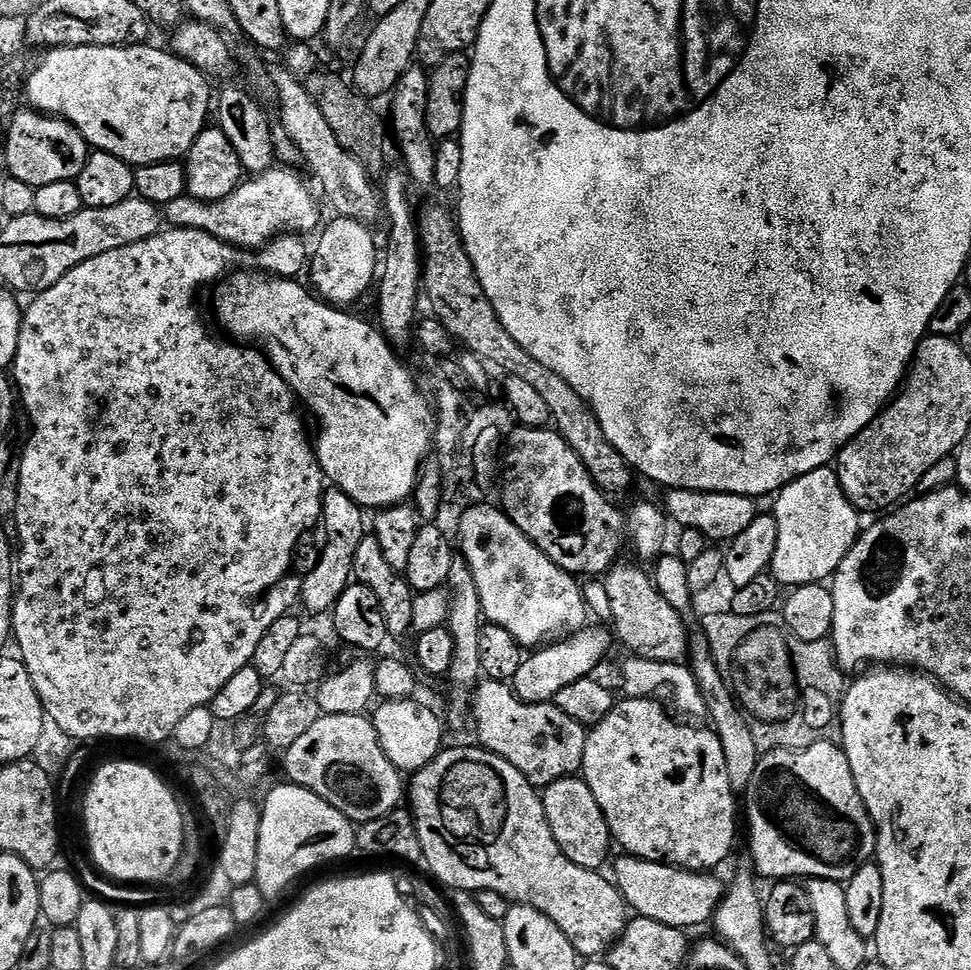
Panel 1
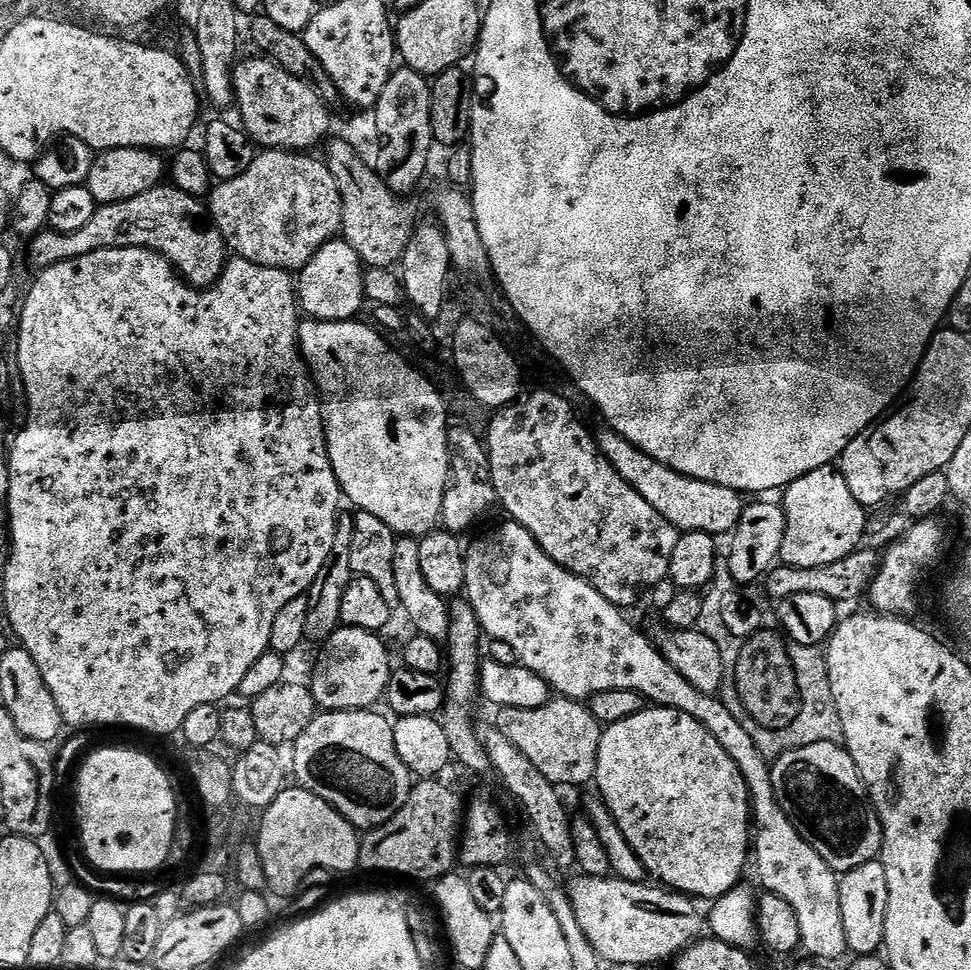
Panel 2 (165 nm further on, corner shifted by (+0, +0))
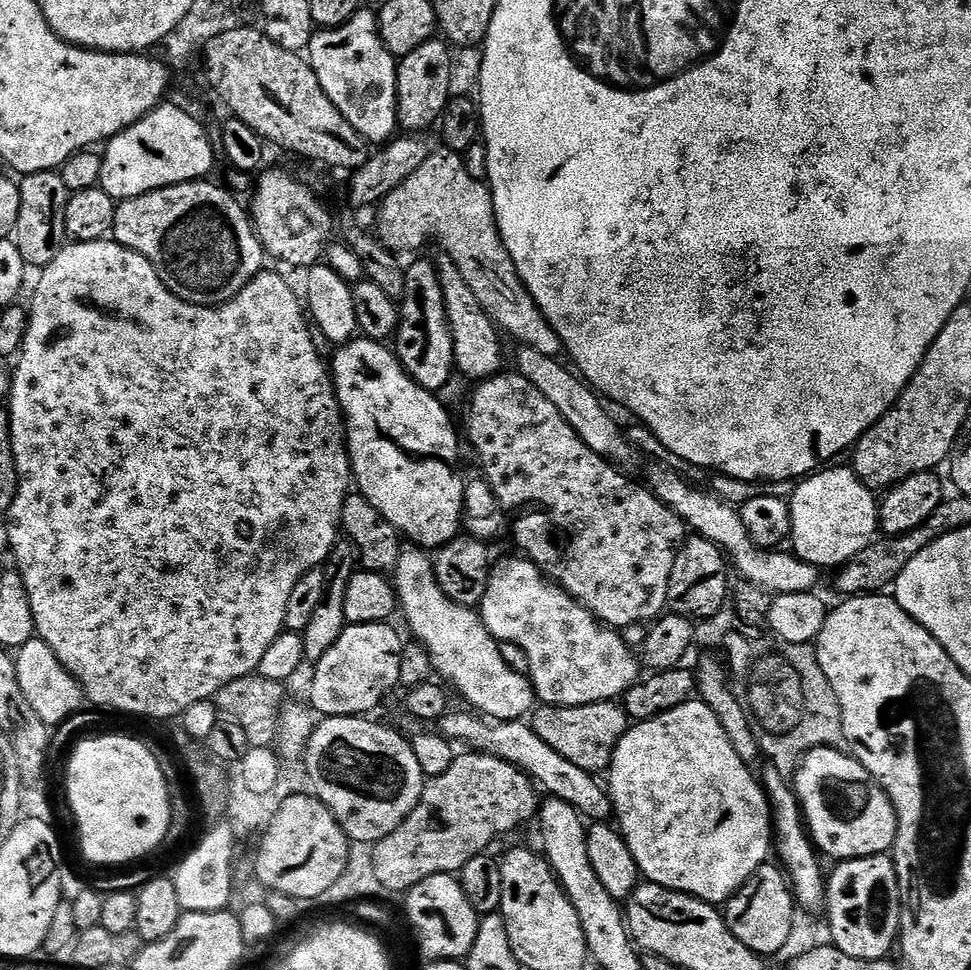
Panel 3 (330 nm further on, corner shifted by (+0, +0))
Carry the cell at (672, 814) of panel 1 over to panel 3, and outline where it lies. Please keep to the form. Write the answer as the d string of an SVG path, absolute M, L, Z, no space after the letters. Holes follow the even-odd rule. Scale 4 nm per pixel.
M699 698L687 700L682 706L674 706L674 710L666 710L654 718L641 720L629 727L624 737L618 742L612 755L612 762L608 766L606 791L612 802L618 831L628 843L630 854L634 854L634 862L640 867L645 881L661 884L663 888L684 892L687 896L697 896L707 904L720 906L727 902L763 864L769 863L770 853L774 848L770 802L761 781L757 777L757 781L752 777L752 771L753 769L745 764L742 758L738 758L738 750L730 746L730 738L726 738L726 730L722 730L722 722L718 722L718 714L714 714L714 710L710 710L710 706L706 706Z

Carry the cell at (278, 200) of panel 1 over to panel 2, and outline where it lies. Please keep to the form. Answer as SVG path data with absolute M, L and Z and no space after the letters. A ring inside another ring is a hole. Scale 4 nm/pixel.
M287 149L264 150L238 178L221 181L211 189L208 209L231 253L255 265L298 272L321 246L339 235L344 211L338 182L330 173L327 163L310 156Z

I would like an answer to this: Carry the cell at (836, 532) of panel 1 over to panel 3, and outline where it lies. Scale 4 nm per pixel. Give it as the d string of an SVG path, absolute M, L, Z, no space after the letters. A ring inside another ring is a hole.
M828 466L823 470L817 470L807 478L801 479L799 483L795 485L796 493L790 496L790 507L792 510L792 534L790 537L791 551L799 558L799 560L805 560L807 564L813 564L815 568L821 570L839 569L841 566L847 564L848 561L854 561L863 548L867 547L874 540L874 537L878 532L878 496L873 489L866 487L866 485L856 477L855 471L851 467L845 466L845 468L832 468L836 466Z

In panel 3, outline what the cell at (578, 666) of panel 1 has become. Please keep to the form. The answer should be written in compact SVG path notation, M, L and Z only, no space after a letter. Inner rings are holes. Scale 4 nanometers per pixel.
M404 546L401 547L400 557L394 569L398 608L402 616L404 612L405 618L408 619L408 628L413 632L412 636L428 651L435 675L455 695L457 692L466 703L473 704L468 706L475 709L477 713L483 714L489 720L524 720L538 704L532 681L525 673L515 672L510 670L510 666L506 666L506 658L502 658L500 653L500 644L492 639L490 630L486 630L479 611L454 602L445 594L442 586L438 586L432 562L433 557L425 549L419 546Z

